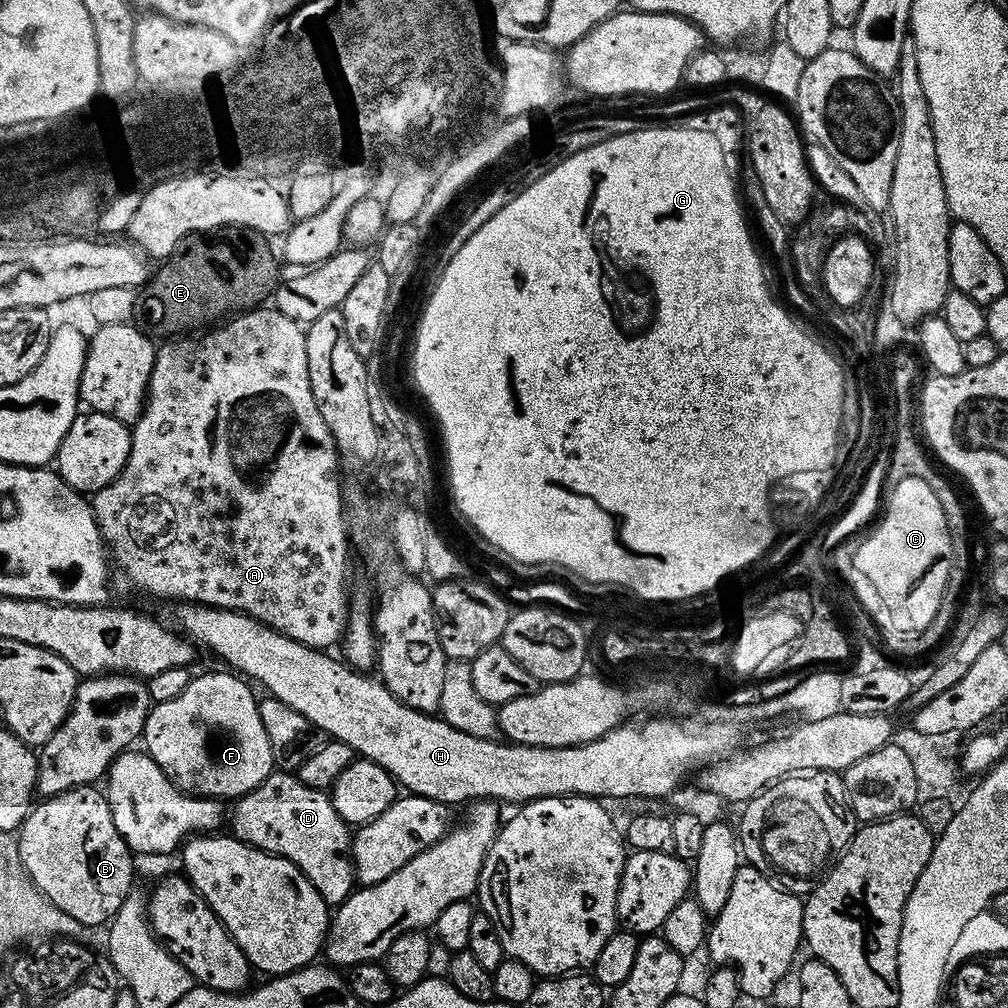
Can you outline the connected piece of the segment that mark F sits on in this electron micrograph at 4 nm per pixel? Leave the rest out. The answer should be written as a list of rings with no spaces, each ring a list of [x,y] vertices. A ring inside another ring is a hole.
[[[223,671],[193,675],[190,686],[178,698],[152,704],[142,743],[181,792],[228,802],[254,790],[254,786],[273,772],[274,765],[270,738],[266,738],[266,729],[258,714],[258,696],[248,689],[247,679]]]

